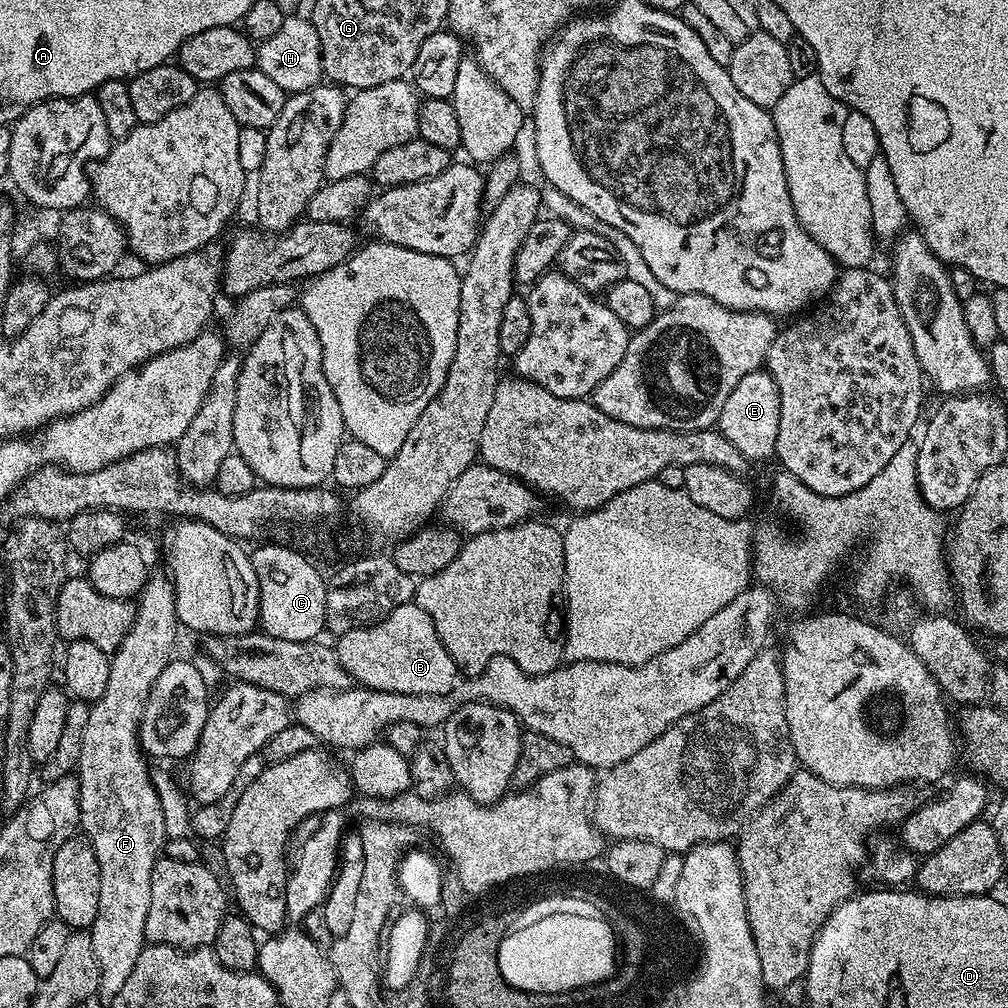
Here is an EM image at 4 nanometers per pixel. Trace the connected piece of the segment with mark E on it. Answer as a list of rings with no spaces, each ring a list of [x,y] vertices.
[[[757,370],[746,374],[738,386],[726,398],[726,406],[722,406],[718,430],[749,462],[756,460],[772,460],[776,454],[778,438],[778,386],[767,370]]]

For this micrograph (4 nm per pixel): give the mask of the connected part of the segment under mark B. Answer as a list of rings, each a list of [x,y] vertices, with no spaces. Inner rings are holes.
[[[414,602],[398,606],[385,620],[376,624],[350,630],[335,641],[334,647],[353,681],[366,688],[378,688],[382,692],[412,692],[416,696],[429,692],[438,696],[458,683],[454,658],[450,658],[446,646],[442,646],[442,638],[438,638],[430,614]]]

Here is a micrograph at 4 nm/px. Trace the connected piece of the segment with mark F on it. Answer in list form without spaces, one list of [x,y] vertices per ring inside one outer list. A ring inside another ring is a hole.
[[[153,571],[135,601],[136,617],[123,639],[122,646],[111,653],[110,679],[106,681],[106,691],[88,709],[86,730],[82,733],[82,750],[78,765],[80,782],[80,827],[94,846],[98,858],[98,870],[102,878],[102,890],[98,890],[98,914],[94,918],[90,935],[94,948],[94,958],[100,971],[99,999],[110,1002],[122,990],[138,954],[146,947],[146,910],[150,910],[150,882],[158,859],[156,851],[163,849],[166,837],[163,830],[162,808],[158,794],[151,782],[151,771],[146,753],[140,746],[140,720],[144,717],[144,703],[148,700],[158,674],[174,659],[176,631],[182,625],[176,613],[176,595],[171,575],[163,571]]]

